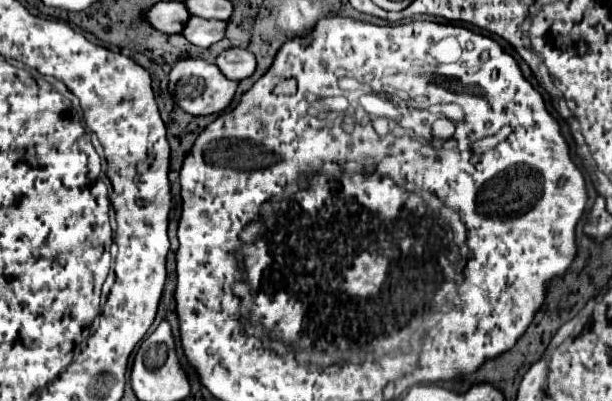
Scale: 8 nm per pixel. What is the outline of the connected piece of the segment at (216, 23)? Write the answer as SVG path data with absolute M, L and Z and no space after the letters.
M192 16L186 22L186 28L184 28L182 34L194 46L210 48L212 44L216 44L216 42L220 42L224 38L224 32L226 32L226 22L222 22L222 20L204 20L204 18Z

